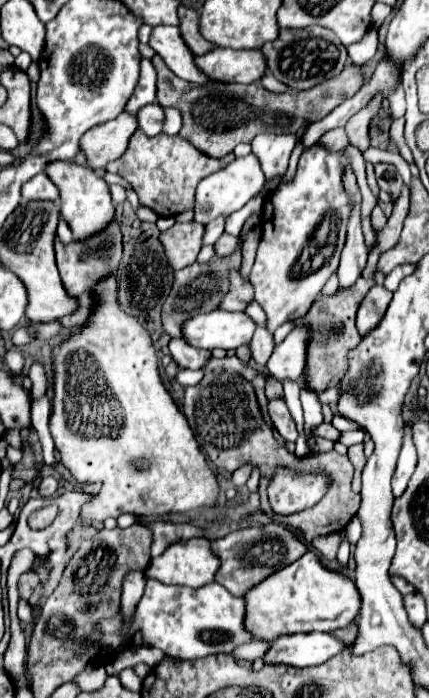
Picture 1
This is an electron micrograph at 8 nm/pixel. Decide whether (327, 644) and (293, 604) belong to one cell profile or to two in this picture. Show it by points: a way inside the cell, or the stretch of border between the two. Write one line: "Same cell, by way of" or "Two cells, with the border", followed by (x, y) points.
Two cells, with the border (270, 642), (272, 642), (272, 640), (276, 640), (276, 638), (279, 638), (280, 636), (293, 633), (321, 632), (333, 634)

